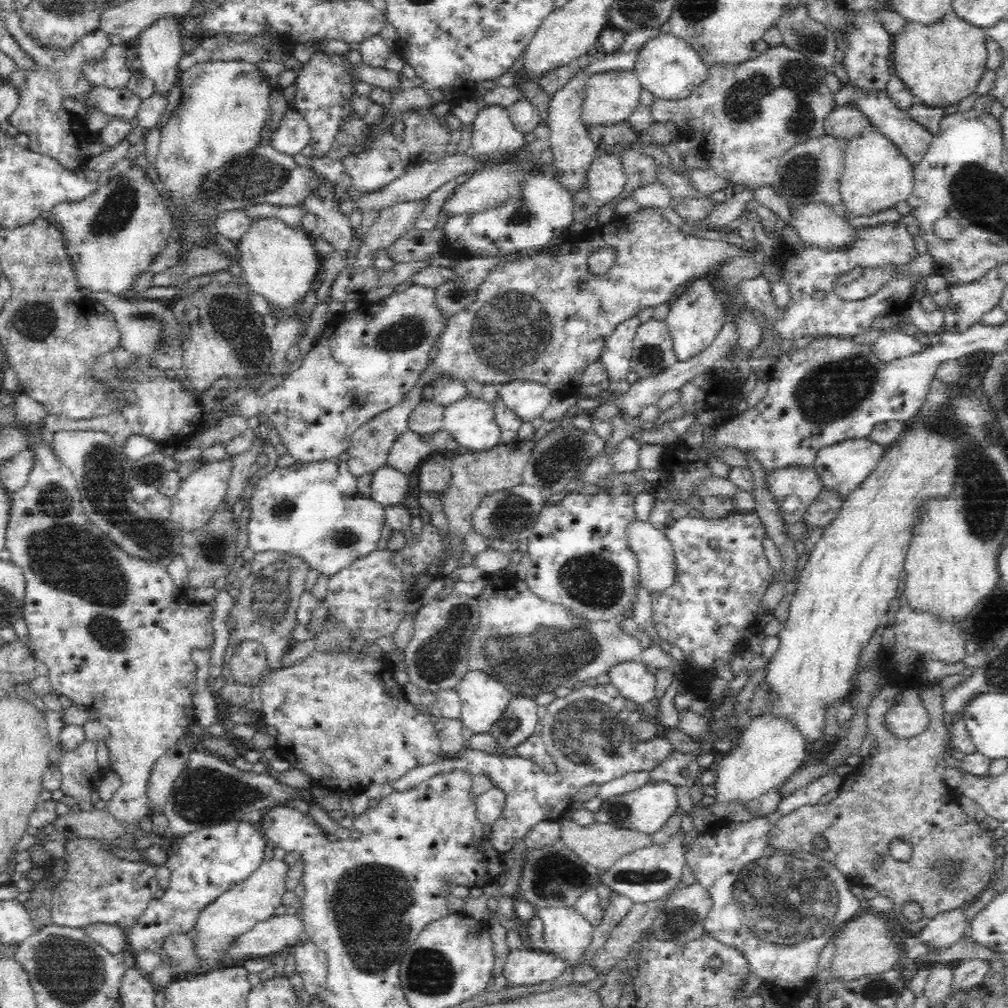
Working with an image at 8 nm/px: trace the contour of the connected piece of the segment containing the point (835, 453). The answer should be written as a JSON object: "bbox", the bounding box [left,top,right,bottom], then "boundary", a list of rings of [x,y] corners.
{"bbox":[811,438,883,505],"boundary":[[[866,438],[845,439],[822,446],[816,452],[811,468],[814,477],[818,479],[820,493],[828,493],[830,498],[838,500],[838,503],[842,505],[878,467],[882,457],[883,448]]]}

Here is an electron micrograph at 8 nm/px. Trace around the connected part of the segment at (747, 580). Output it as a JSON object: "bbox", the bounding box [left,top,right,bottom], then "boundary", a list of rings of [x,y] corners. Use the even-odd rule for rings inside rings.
{"bbox":[649,511,775,702],"boundary":[[[754,511],[748,513],[733,512],[724,518],[689,518],[689,516],[680,516],[680,518],[678,518],[678,516],[676,516],[676,518],[672,518],[670,522],[666,522],[662,531],[665,540],[667,540],[669,546],[671,546],[672,582],[666,584],[666,586],[662,586],[662,588],[649,591],[650,610],[653,612],[651,619],[655,624],[656,636],[658,636],[659,641],[668,642],[670,646],[678,648],[678,650],[684,654],[684,660],[681,663],[681,672],[683,675],[680,677],[680,690],[683,691],[684,694],[692,694],[692,698],[696,698],[696,702],[706,702],[706,700],[714,701],[717,699],[717,694],[719,693],[714,693],[716,684],[718,684],[720,680],[724,680],[722,668],[728,670],[728,668],[736,662],[736,658],[738,658],[739,655],[745,651],[750,651],[750,646],[752,646],[752,644],[750,644],[750,636],[759,629],[760,622],[755,619],[759,614],[758,609],[761,605],[760,602],[762,602],[762,598],[764,598],[764,593],[771,579],[775,576],[771,565],[764,556],[764,550],[762,549],[762,540],[767,536],[766,531],[764,530],[764,525]],[[712,538],[717,538],[719,540],[719,545],[716,548],[709,547],[708,542]]]}

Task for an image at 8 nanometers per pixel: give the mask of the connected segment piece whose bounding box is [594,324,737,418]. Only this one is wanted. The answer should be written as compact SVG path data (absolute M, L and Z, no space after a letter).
M724 324L719 328L717 335L713 338L707 350L698 354L698 356L690 358L690 360L686 362L671 362L663 366L658 372L638 375L638 378L636 378L634 382L628 384L626 390L616 390L614 386L610 385L608 388L600 388L600 390L594 394L594 402L596 402L596 406L613 408L616 415L622 415L624 418L640 418L640 416L644 414L644 410L648 410L650 406L658 404L658 400L660 400L666 392L672 392L672 390L680 386L684 381L687 381L692 375L707 370L720 355L736 349L735 342L736 340L731 326Z

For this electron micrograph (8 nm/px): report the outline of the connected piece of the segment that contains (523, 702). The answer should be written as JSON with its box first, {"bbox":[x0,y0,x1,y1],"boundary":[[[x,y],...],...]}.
{"bbox":[487,695,539,752],"boundary":[[[518,695],[512,698],[500,718],[487,731],[498,752],[515,747],[534,732],[535,725],[539,722],[536,712],[537,704],[533,697]]]}

